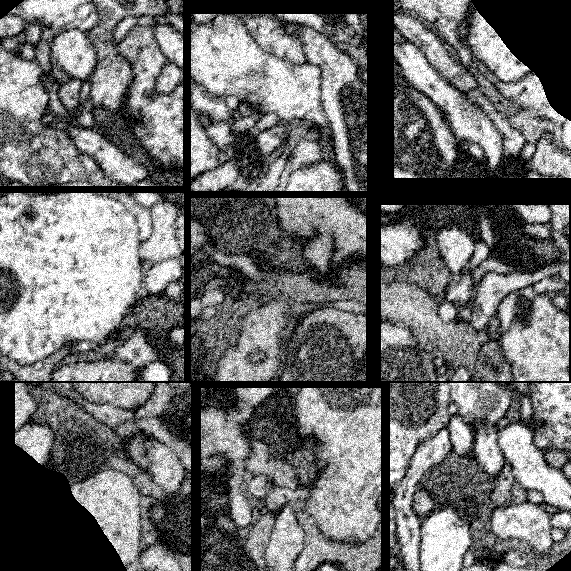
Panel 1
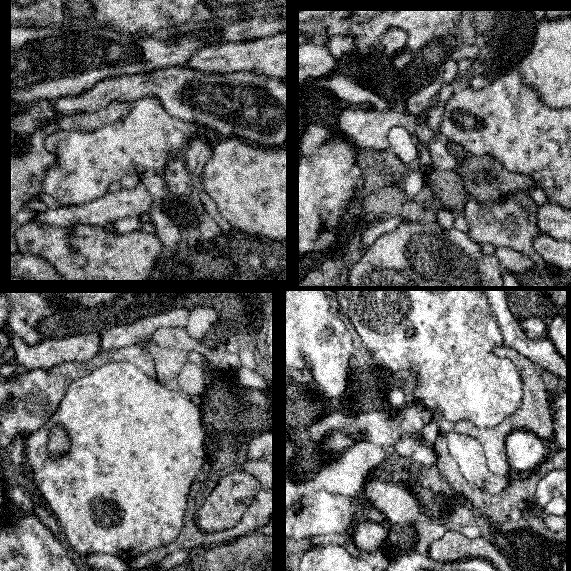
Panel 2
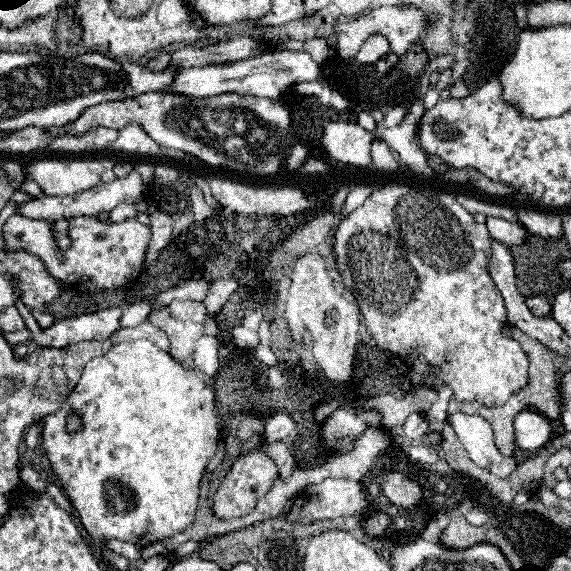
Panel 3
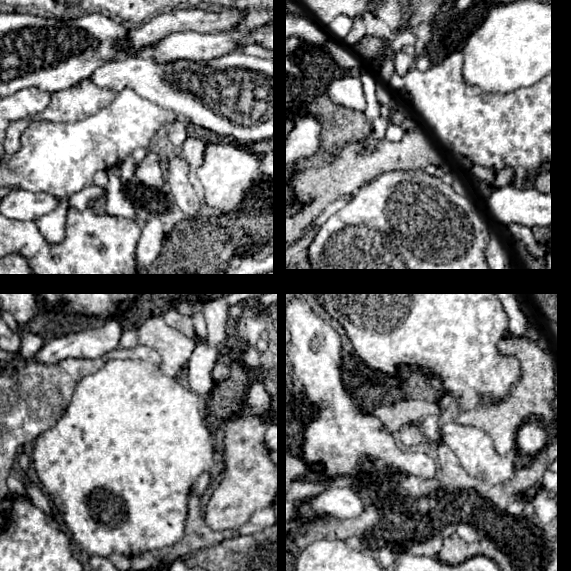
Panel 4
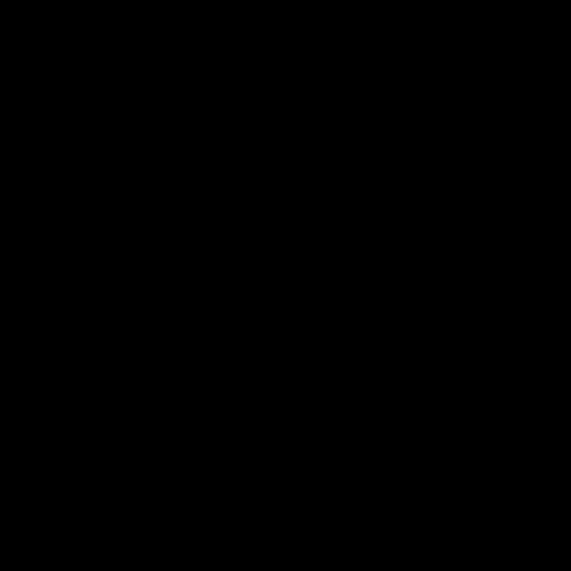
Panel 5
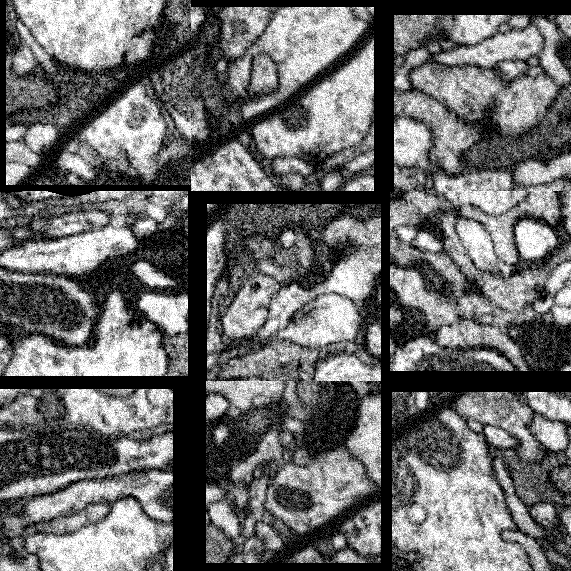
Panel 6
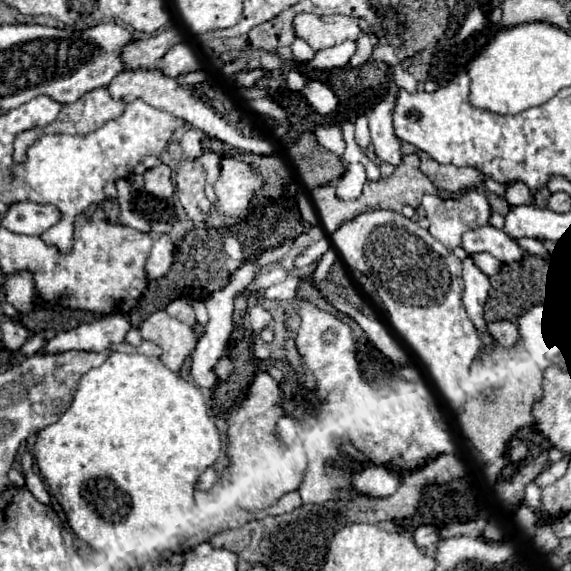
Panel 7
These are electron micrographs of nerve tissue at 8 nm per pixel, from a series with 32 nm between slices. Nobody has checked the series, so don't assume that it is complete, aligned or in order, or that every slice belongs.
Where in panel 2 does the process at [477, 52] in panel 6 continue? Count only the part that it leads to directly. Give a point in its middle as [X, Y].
[114, 207]

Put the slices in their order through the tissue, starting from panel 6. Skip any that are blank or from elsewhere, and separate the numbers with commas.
6, 2, 3, 1, 4, 7

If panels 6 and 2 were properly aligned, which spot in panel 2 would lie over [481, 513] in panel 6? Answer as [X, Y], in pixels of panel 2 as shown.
[474, 330]

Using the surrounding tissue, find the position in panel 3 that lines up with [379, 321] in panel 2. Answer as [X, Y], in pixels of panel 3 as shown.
[386, 300]

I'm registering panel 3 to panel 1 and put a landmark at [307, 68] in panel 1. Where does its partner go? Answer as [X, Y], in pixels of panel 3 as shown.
[124, 134]

